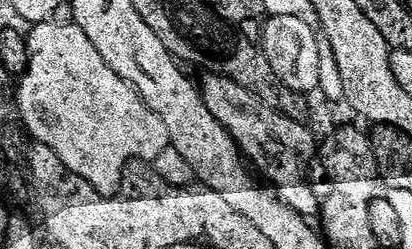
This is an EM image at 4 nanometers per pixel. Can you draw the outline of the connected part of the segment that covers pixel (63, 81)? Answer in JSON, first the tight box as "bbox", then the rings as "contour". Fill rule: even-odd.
{"bbox":[16,23,171,197],"contour":[[[38,23],[33,26],[34,30],[29,30],[28,40],[30,42],[30,66],[28,71],[21,74],[18,85],[18,95],[16,94],[16,102],[18,113],[21,117],[21,124],[24,126],[25,132],[29,134],[35,142],[46,145],[47,150],[51,154],[60,155],[60,159],[64,163],[64,167],[68,167],[70,173],[75,173],[80,179],[84,179],[101,197],[117,197],[123,192],[122,176],[126,173],[126,164],[134,161],[139,157],[142,161],[154,163],[159,155],[171,146],[170,132],[166,124],[160,119],[160,115],[156,115],[146,106],[146,102],[138,94],[138,90],[133,85],[128,84],[124,79],[120,79],[120,75],[116,75],[116,71],[112,71],[112,67],[108,67],[108,63],[104,63],[104,59],[100,55],[100,51],[96,51],[96,47],[92,43],[92,39],[88,39],[88,35],[77,25],[59,25],[57,23]]]}

